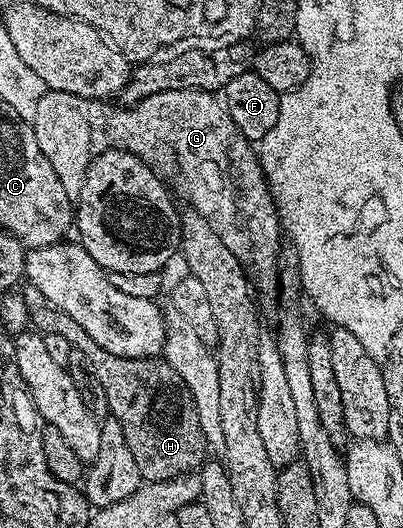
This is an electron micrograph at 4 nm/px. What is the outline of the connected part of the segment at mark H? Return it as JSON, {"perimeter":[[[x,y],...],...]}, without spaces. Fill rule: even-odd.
{"perimeter":[[[31,284],[25,285],[19,291],[19,295],[26,304],[28,321],[35,333],[62,336],[72,345],[73,350],[82,352],[86,355],[86,360],[90,360],[90,368],[94,368],[94,376],[98,376],[98,381],[102,383],[102,388],[106,391],[108,413],[118,420],[118,424],[122,424],[122,432],[126,434],[126,444],[130,444],[130,452],[134,452],[134,460],[138,463],[138,472],[144,482],[165,482],[183,478],[191,475],[205,461],[206,443],[202,428],[198,424],[198,412],[194,408],[191,398],[187,396],[171,398],[168,395],[172,390],[174,375],[167,362],[159,357],[114,356],[114,352],[106,352],[106,348],[94,344],[94,340],[86,333],[86,328],[82,328],[82,324],[77,324],[70,317],[70,312],[62,312],[62,308],[58,308],[58,304],[50,304],[50,300],[46,300],[46,295],[38,292],[38,288],[34,288]]]}

